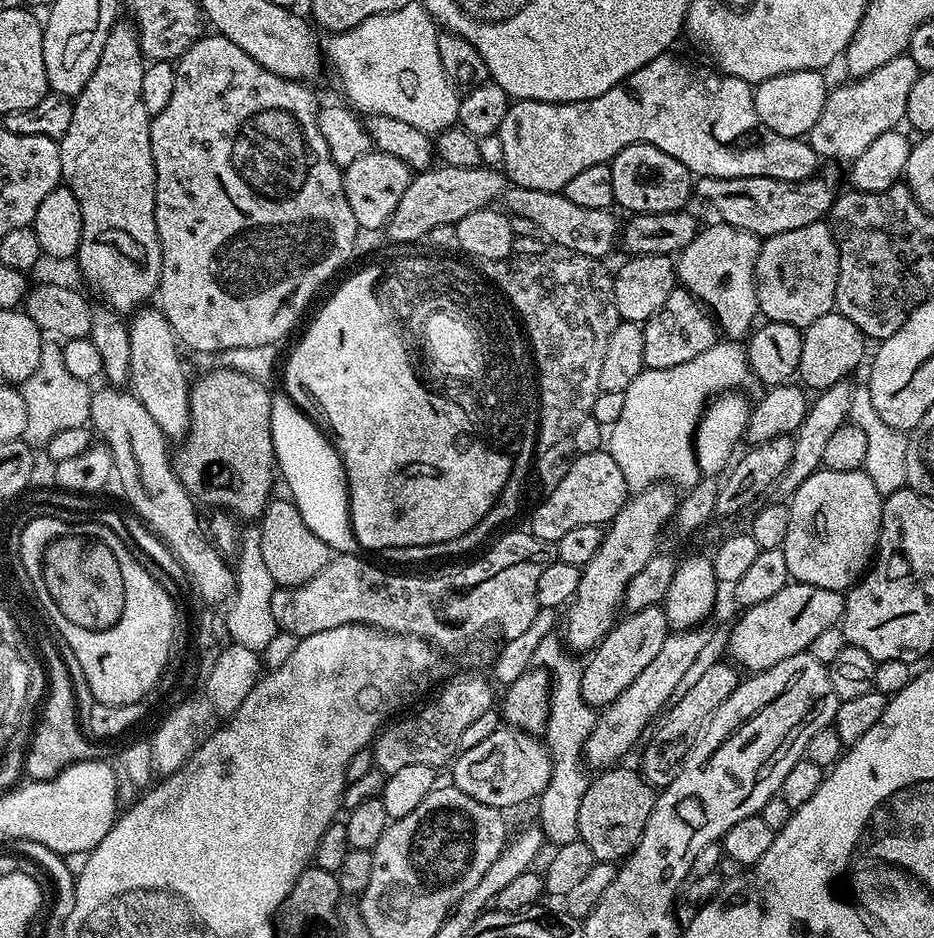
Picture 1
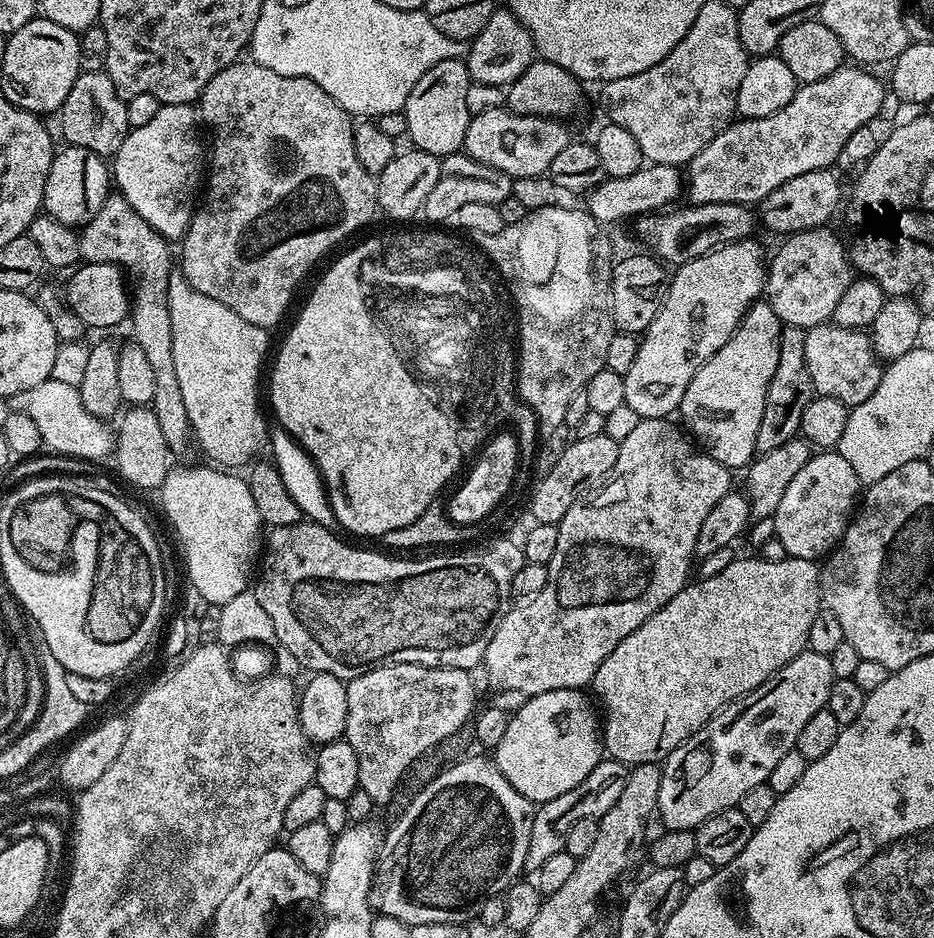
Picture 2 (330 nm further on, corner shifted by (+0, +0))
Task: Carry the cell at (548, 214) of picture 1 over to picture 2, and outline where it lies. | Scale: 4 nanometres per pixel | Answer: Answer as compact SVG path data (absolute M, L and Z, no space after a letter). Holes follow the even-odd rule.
M691 203L687 206L688 208L680 207L673 207L665 214L645 214L635 221L637 234L653 248L649 249L668 266L685 264L702 254L721 248L723 244L747 240L753 235L752 227L757 227L758 224L753 209L747 204Z

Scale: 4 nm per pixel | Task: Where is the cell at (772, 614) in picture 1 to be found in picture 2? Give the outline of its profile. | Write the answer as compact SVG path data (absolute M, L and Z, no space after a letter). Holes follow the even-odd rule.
M789 556L782 562L766 562L759 558L753 558L753 560L734 558L730 562L730 566L726 566L726 570L722 570L722 574L714 574L714 578L705 580L696 578L685 584L683 590L674 594L674 598L670 598L670 602L666 602L666 606L662 606L653 616L646 618L646 622L642 622L642 626L638 626L638 630L634 630L634 634L626 634L626 638L622 638L622 642L618 642L618 646L614 646L610 658L606 658L606 662L602 662L602 666L598 666L598 670L594 674L590 688L591 691L596 691L595 699L598 704L598 699L600 699L603 751L611 759L629 766L660 764L667 760L668 755L682 741L689 740L700 727L712 719L717 712L721 712L727 704L734 703L738 698L750 694L750 690L762 686L762 682L766 682L766 678L770 678L775 672L782 670L782 666L786 666L786 662L790 662L797 654L805 651L810 638L810 625L814 623L820 607L822 607L820 568L811 560L793 556Z

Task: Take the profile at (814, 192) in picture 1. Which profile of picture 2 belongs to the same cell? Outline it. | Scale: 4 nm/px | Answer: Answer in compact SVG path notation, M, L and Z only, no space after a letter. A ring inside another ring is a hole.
M645 163L644 167L634 170L634 174L626 174L626 178L605 178L593 192L587 193L586 210L601 226L616 224L619 220L631 221L633 218L656 214L675 205L679 201L676 199L682 196L685 184L685 177L677 165Z

